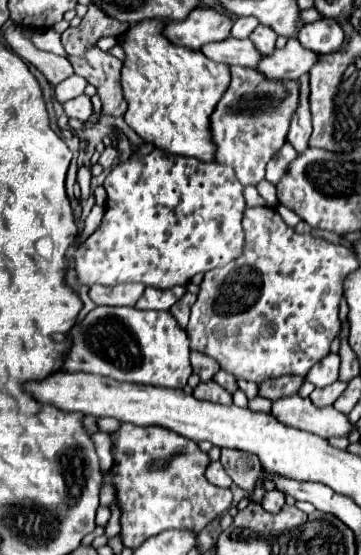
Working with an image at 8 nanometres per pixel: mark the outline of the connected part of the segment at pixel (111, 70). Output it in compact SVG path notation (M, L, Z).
M98 46L88 48L86 54L80 58L70 56L68 60L78 76L86 78L92 86L96 86L104 112L112 116L124 116L124 112L128 110L128 102L124 100L120 86L122 62L112 54L100 50Z

